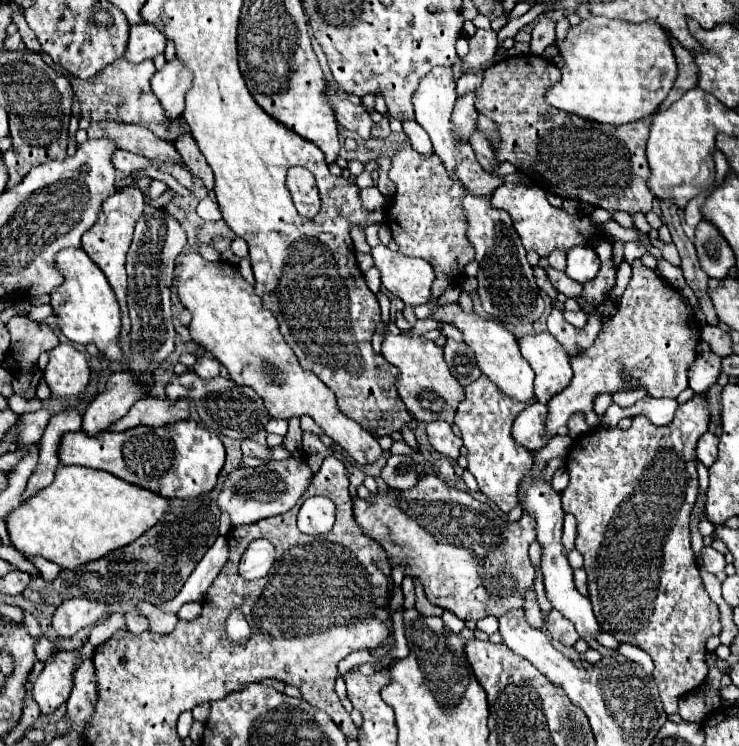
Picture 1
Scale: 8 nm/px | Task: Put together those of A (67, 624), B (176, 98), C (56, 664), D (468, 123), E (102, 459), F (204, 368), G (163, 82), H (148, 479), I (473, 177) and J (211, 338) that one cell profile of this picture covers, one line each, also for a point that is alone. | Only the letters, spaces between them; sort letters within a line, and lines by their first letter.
A
B G
C
D
E H
F
I
J

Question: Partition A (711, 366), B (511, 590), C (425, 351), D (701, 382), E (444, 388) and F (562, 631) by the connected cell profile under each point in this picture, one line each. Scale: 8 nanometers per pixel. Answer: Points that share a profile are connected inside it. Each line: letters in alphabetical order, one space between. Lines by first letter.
A D
B
C E
F

